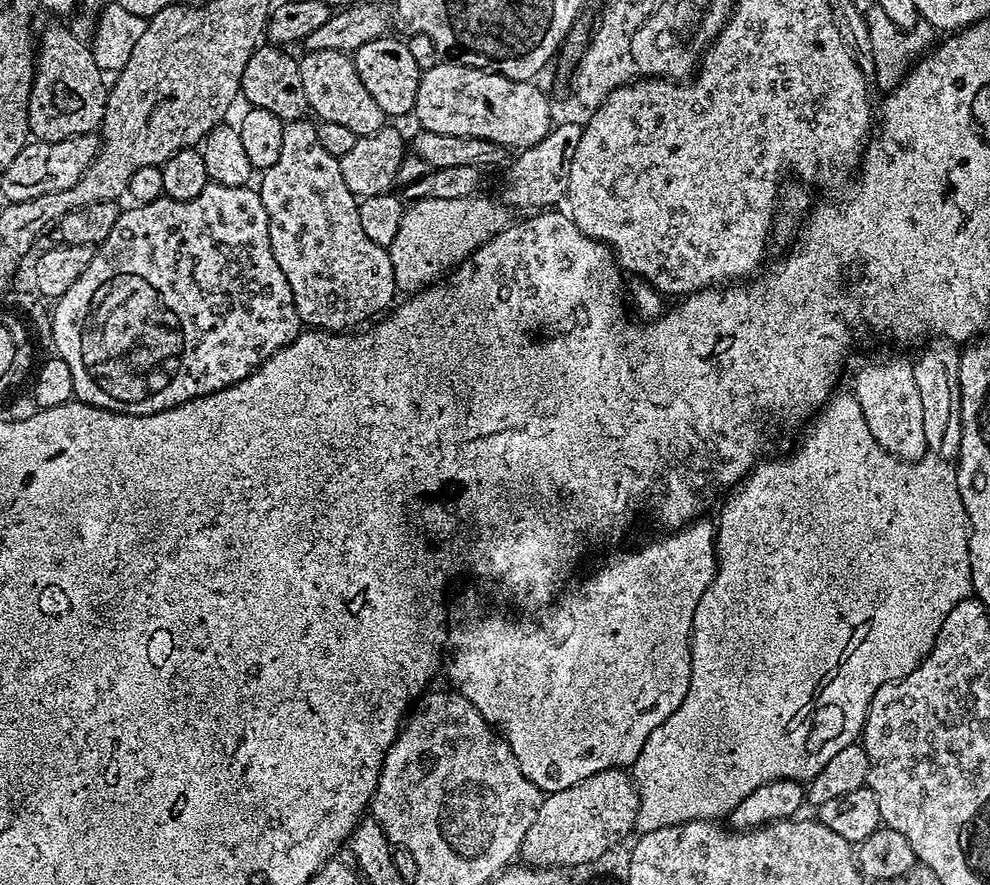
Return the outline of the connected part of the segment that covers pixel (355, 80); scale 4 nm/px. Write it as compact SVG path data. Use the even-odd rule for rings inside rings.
M314 50L304 52L299 61L302 70L302 90L306 94L306 102L313 117L346 126L354 130L356 137L374 134L374 130L385 127L386 117L382 106L378 106L378 102L370 98L370 90L362 86L356 61L349 53L338 50Z

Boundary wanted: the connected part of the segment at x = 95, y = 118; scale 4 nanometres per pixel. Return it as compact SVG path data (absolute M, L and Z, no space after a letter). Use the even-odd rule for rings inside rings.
M52 24L44 33L39 33L36 54L36 75L28 95L28 130L37 140L62 142L73 140L87 132L95 133L104 123L109 85L104 84L105 73L98 68L94 54L87 43L84 44L68 28Z

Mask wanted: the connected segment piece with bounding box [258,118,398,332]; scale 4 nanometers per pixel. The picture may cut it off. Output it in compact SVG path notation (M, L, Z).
M311 119L289 120L285 123L282 130L282 150L278 153L278 162L274 162L274 166L263 169L261 176L264 177L261 178L260 184L258 183L258 191L262 198L262 206L266 206L266 214L270 222L270 250L274 250L274 259L282 269L282 274L286 274L286 282L290 282L290 294L294 294L294 306L300 315L301 325L325 332L348 332L360 326L355 326L355 324L360 324L363 320L371 321L373 318L387 313L398 296L398 289L394 282L394 266L390 266L390 254L387 248L378 246L378 242L370 242L370 238L366 238L366 234L362 230L362 221L358 219L358 198L352 193L350 186L346 186L346 182L342 178L339 159L331 156L318 143L318 130Z

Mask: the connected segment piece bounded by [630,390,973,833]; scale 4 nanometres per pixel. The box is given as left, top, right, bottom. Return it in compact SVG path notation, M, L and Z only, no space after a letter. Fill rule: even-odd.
M843 390L837 391L832 399L816 413L808 430L809 432L804 436L804 441L797 446L796 452L790 453L785 460L765 459L763 462L757 463L743 483L735 489L732 494L734 496L725 502L724 509L720 512L720 520L718 519L716 524L716 573L714 574L714 582L710 582L710 586L706 586L706 594L702 594L702 599L698 602L698 610L694 610L690 690L686 690L686 698L682 698L682 706L678 706L678 710L674 710L674 714L670 714L670 718L666 718L666 722L662 722L662 726L658 726L658 730L654 730L654 734L650 734L650 738L646 738L646 746L642 746L642 754L638 754L638 758L630 766L630 775L636 781L638 798L640 799L636 822L641 833L653 832L659 828L674 826L675 824L688 824L691 820L716 822L721 818L727 818L734 810L734 806L738 806L738 802L742 802L742 798L750 798L750 794L754 794L754 790L758 790L760 786L766 786L771 780L799 780L801 782L812 780L818 774L818 770L822 770L822 766L826 766L826 762L830 762L830 758L834 758L834 754L838 754L838 750L846 750L846 746L857 743L861 739L868 707L872 701L872 695L878 690L878 686L882 686L888 680L906 678L906 674L910 674L910 670L918 667L930 654L930 650L938 638L938 630L942 630L942 622L946 622L946 614L950 614L950 610L954 610L954 606L958 606L958 602L967 600L973 595L970 554L968 553L970 529L968 515L962 506L962 494L958 494L955 467L949 461L941 460L939 456L931 454L924 455L920 460L900 460L894 454L888 453L875 441L874 435L871 434L866 424L866 418L863 417L862 406L856 401L853 393L848 390L846 392L843 392Z

